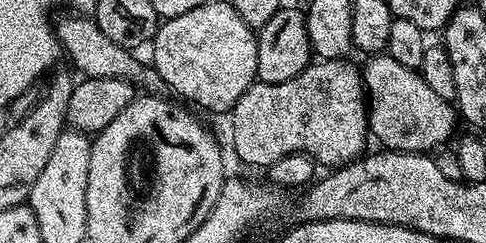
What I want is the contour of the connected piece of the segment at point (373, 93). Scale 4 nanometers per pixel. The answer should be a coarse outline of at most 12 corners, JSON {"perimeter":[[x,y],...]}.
{"perimeter":[[384,52],[362,67],[380,147],[431,152],[457,110]]}

